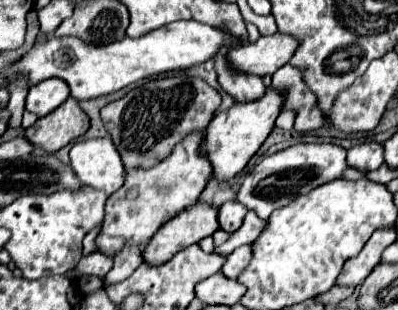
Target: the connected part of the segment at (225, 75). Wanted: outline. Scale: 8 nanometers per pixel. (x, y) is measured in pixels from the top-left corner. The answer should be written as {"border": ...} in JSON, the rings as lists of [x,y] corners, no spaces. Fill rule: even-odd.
{"border":[[[216,57],[216,73],[220,87],[236,99],[236,103],[258,101],[266,93],[266,85],[258,75],[234,73],[226,65],[222,65],[222,57]]]}

